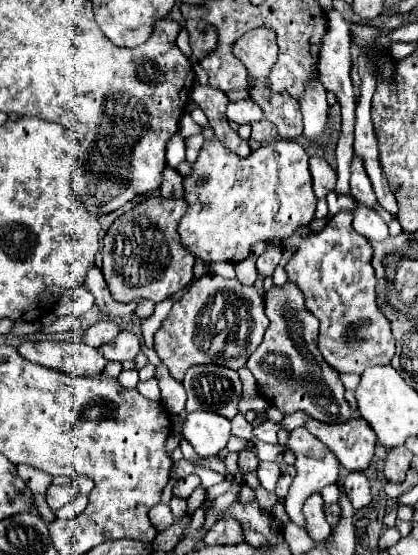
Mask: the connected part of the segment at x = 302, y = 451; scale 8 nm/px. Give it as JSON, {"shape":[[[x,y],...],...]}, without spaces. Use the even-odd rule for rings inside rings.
{"shape":[[[305,428],[293,430],[285,446],[289,446],[289,450],[297,456],[297,460],[295,460],[297,476],[295,476],[295,480],[293,480],[291,488],[289,488],[287,498],[285,498],[285,508],[287,508],[289,518],[291,518],[297,526],[303,526],[303,528],[305,528],[305,514],[303,514],[303,502],[305,502],[305,498],[307,498],[309,494],[313,494],[313,492],[321,492],[327,484],[335,482],[335,480],[339,478],[339,468],[341,468],[341,464],[337,462],[335,454],[329,452],[329,448],[327,448],[319,438],[315,438],[313,434],[309,434],[309,430],[305,430]]]}

